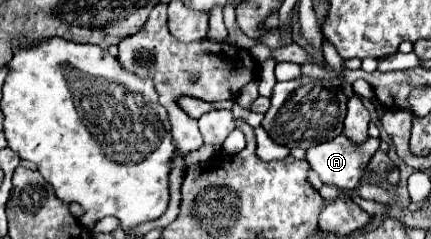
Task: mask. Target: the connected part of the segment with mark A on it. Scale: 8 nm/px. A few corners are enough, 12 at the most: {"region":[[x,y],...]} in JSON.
{"region":[[345,135],[311,145],[305,161],[323,183],[359,185],[377,137],[353,145]]}

